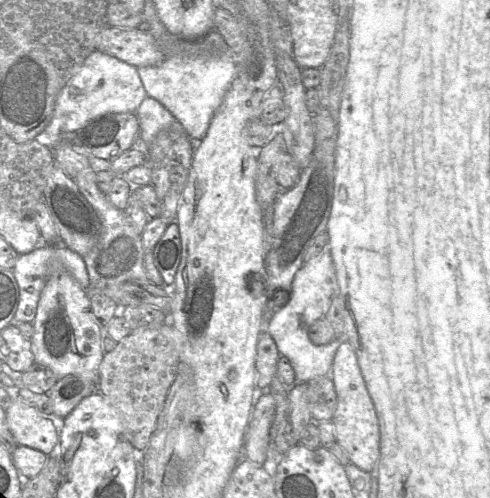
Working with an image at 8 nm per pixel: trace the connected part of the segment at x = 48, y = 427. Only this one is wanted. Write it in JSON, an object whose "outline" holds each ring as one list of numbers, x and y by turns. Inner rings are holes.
{"outline":[[19,394,13,397,5,413,8,428,19,446,61,458,60,433,48,415,24,401]]}

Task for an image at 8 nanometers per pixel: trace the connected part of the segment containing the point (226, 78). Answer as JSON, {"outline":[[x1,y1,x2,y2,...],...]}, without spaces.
{"outline":[[145,2,141,14,142,26,152,34,165,53,164,59,159,64,137,68,145,92,173,115,194,146,197,146,205,137,211,119,221,105,233,79,238,76,236,64,228,49,224,54,209,58,189,58,187,55,173,53,171,47,181,43,166,31,156,10,149,2]]}

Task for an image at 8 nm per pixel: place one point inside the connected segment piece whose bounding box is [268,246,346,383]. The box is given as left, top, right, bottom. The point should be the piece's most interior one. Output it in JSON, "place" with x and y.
{"place":[314,287]}

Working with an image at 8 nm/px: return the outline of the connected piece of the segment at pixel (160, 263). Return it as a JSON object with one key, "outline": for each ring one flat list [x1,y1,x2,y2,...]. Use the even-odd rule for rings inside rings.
{"outline":[[172,221,152,251,154,264,167,286,175,283,181,250,179,227]]}

